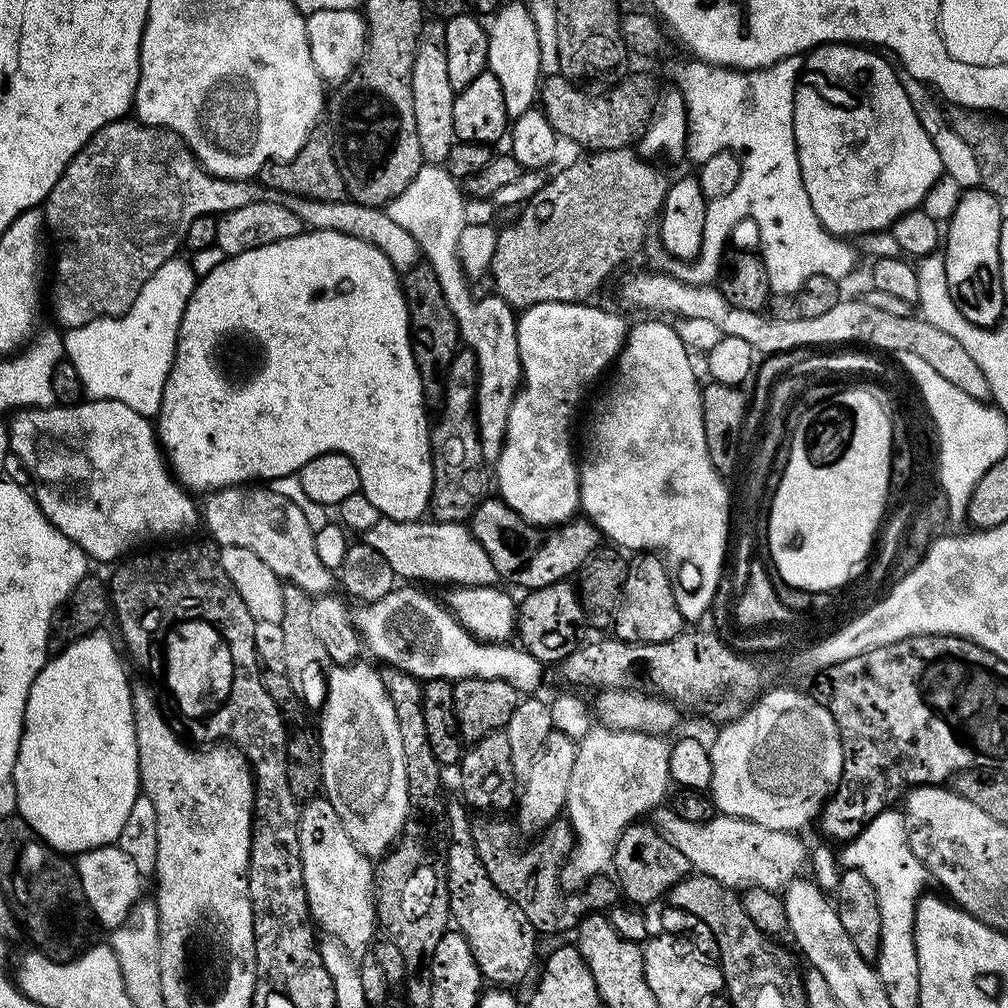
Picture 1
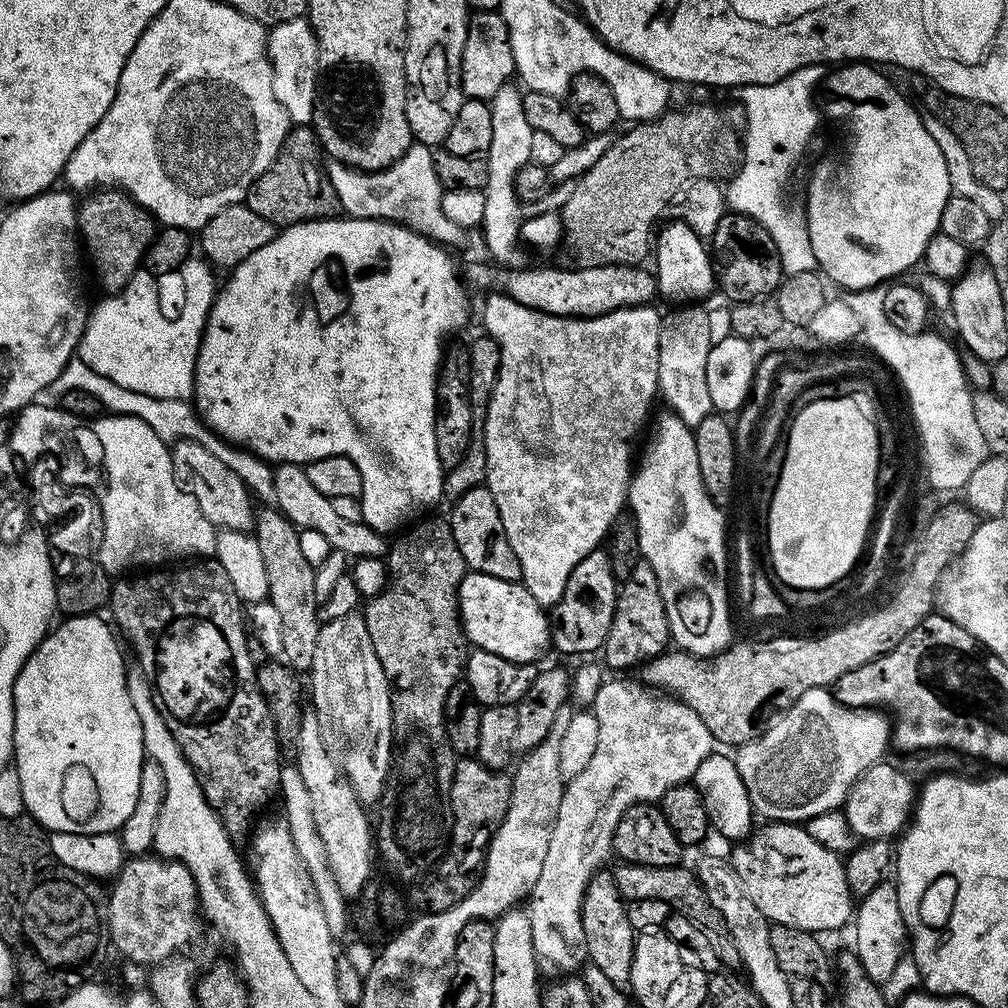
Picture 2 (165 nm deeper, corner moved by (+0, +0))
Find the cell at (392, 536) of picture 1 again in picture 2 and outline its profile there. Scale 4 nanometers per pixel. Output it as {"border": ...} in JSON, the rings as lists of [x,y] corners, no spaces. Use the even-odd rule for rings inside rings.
{"border":[[[282,464],[273,471],[274,488],[277,491],[276,506],[283,512],[291,524],[301,530],[318,530],[318,534],[326,537],[333,550],[341,552],[345,558],[376,558],[383,557],[386,552],[385,537],[374,531],[363,522],[349,522],[334,511],[332,500],[321,494],[306,478],[304,468],[298,464]]]}

